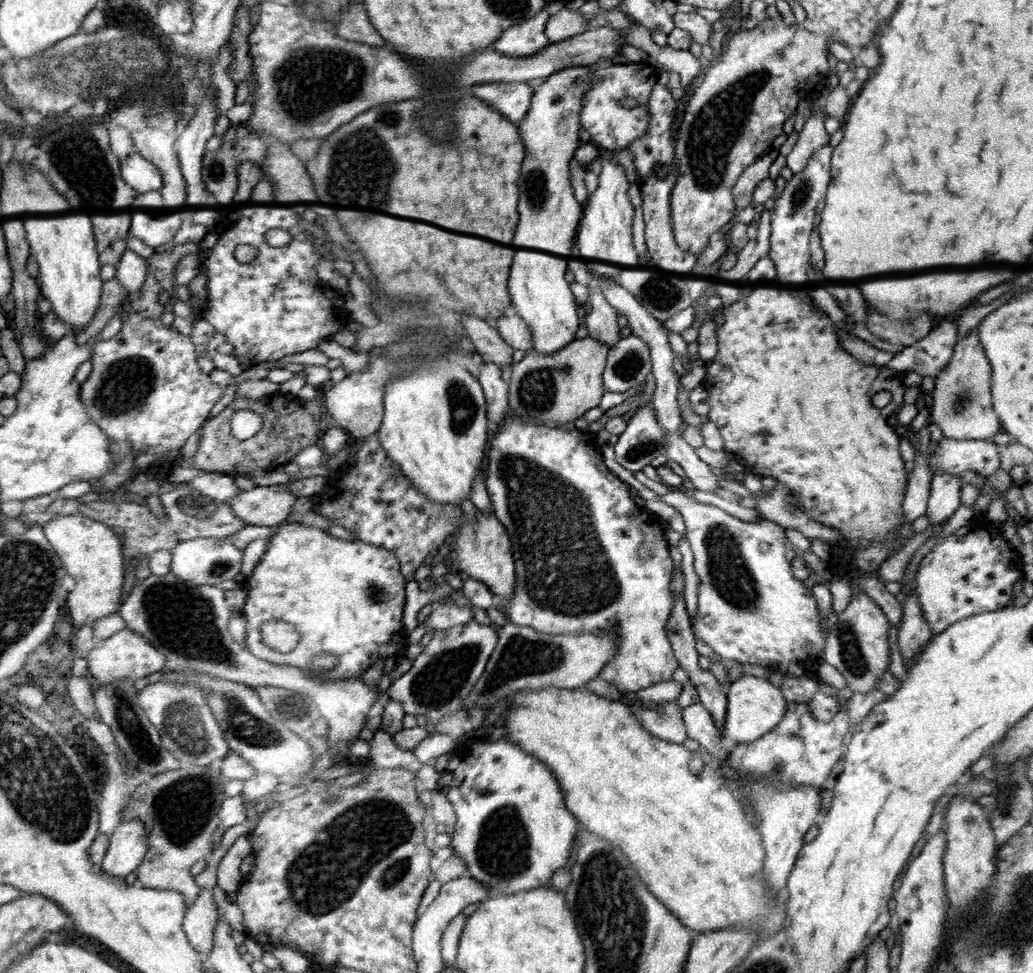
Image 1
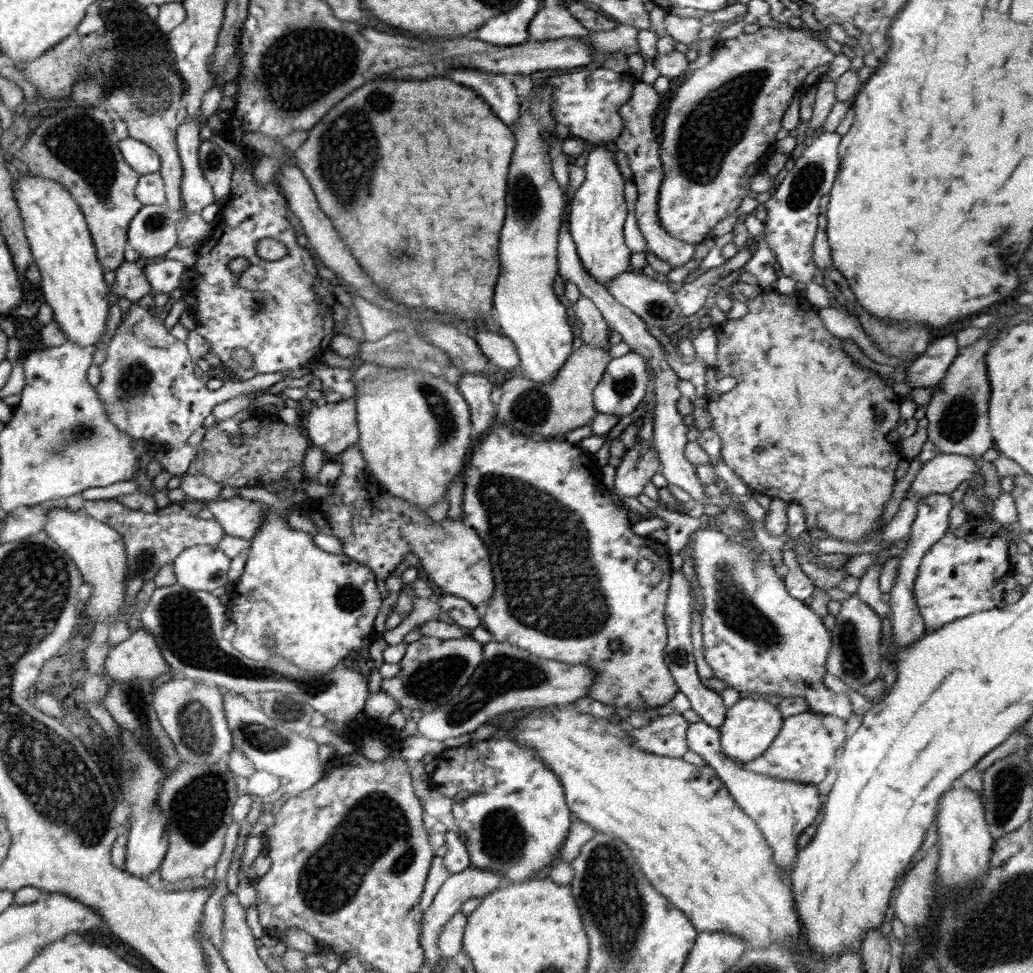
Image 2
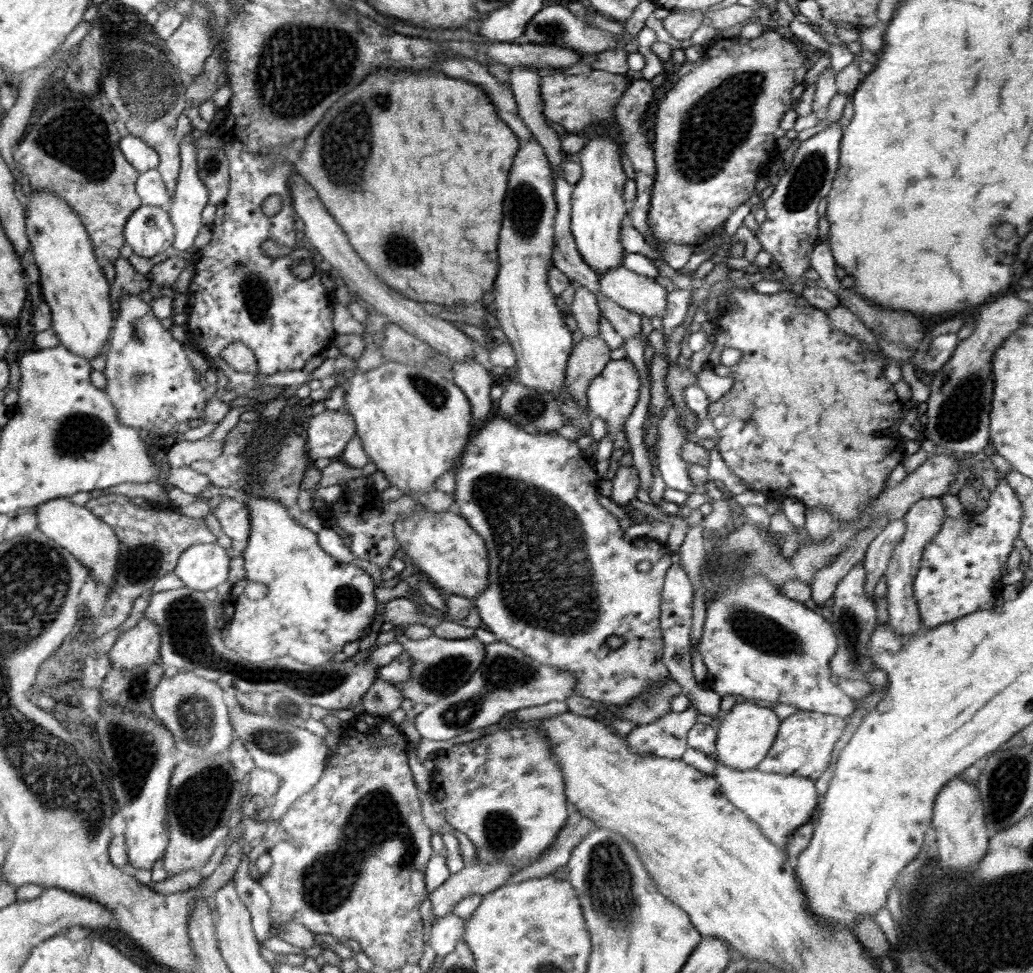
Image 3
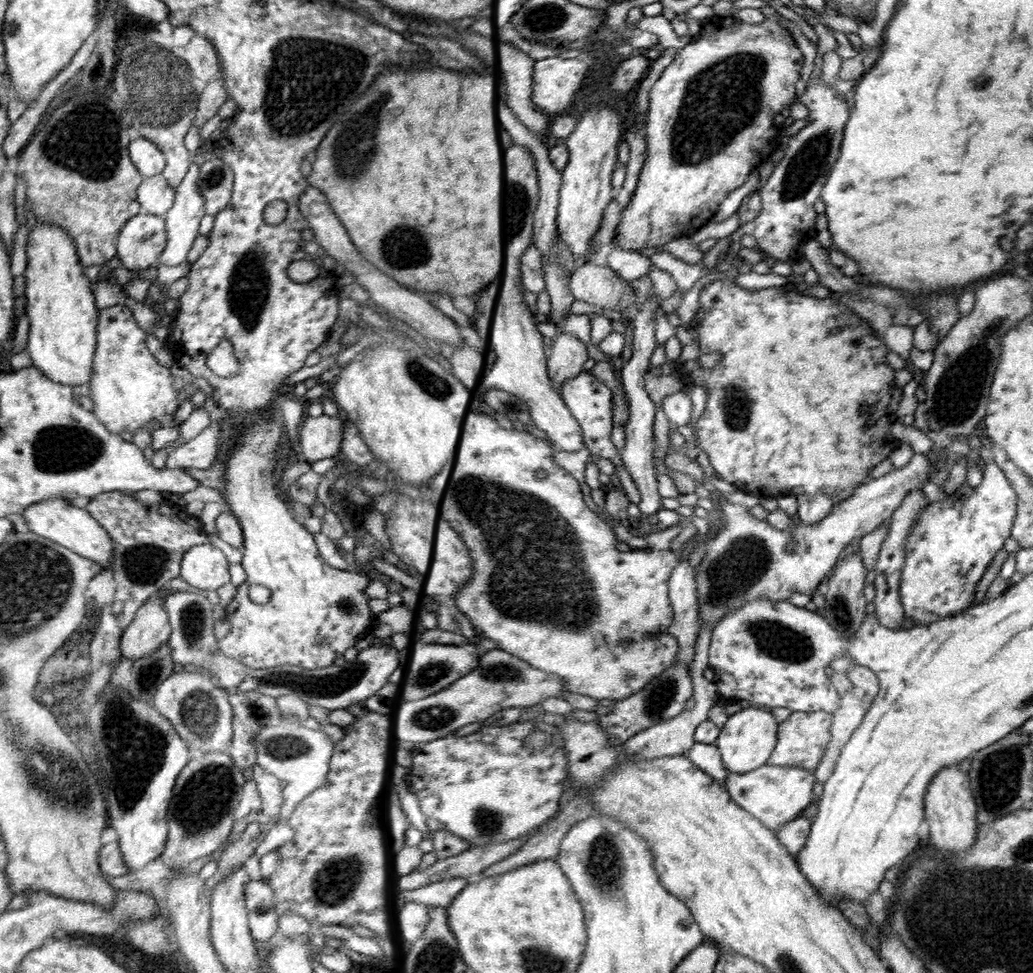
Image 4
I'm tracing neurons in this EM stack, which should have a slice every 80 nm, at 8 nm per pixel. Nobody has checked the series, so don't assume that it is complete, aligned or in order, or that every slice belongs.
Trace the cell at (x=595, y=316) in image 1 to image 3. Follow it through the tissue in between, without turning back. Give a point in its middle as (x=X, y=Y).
(x=585, y=309)

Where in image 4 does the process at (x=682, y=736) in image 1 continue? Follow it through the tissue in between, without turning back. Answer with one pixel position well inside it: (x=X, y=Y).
(x=673, y=738)

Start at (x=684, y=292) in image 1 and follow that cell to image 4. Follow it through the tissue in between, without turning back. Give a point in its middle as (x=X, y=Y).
(x=592, y=284)

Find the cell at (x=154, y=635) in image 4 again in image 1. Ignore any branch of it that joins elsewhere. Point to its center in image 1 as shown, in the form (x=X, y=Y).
(x=124, y=655)

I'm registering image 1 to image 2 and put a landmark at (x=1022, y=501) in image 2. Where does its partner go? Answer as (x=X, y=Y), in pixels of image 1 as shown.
(x=1028, y=488)

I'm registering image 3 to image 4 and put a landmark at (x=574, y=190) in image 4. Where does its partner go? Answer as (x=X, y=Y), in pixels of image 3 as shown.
(x=586, y=200)

